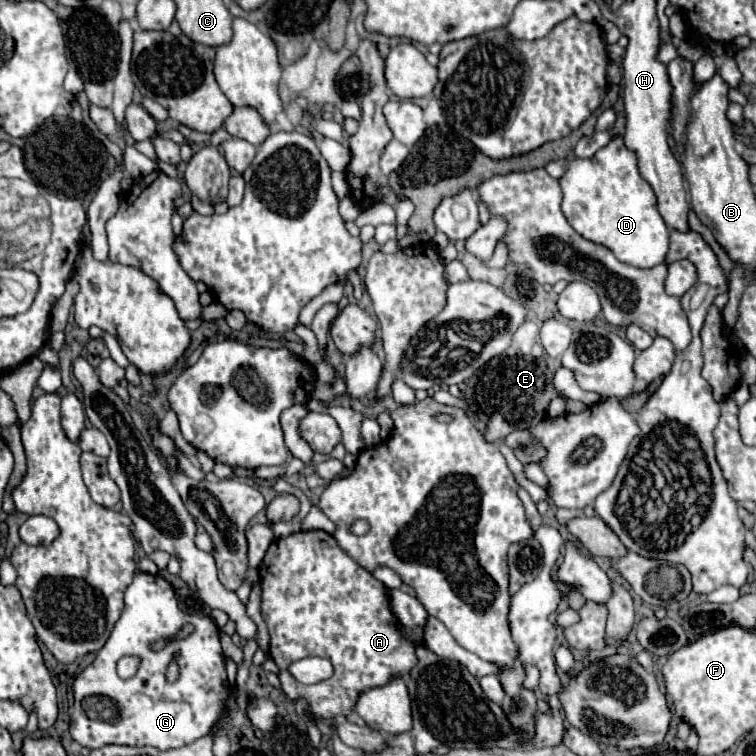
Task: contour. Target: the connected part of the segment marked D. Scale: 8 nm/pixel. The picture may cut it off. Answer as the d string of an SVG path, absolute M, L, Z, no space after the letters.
M622 138L612 140L592 158L568 156L562 188L562 212L570 226L596 244L604 244L620 262L636 268L652 268L662 264L668 254L668 228L658 212L656 196L646 180L642 180L636 154L624 148Z

